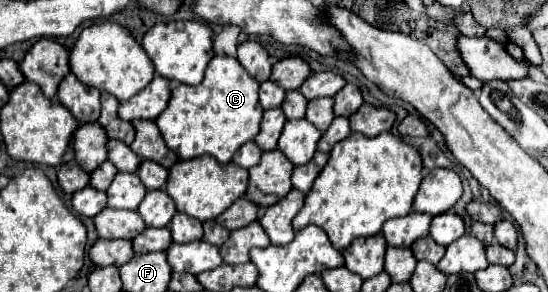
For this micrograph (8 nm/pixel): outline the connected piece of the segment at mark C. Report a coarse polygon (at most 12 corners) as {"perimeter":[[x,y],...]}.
{"perimeter":[[236,57],[178,85],[156,119],[180,157],[230,163],[260,129]]}

